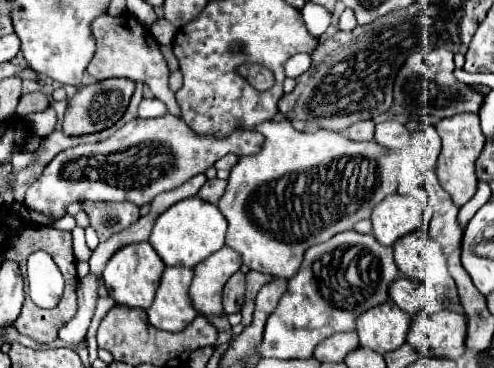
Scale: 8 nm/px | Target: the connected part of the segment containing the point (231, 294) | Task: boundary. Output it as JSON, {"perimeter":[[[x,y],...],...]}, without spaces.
{"perimeter":[[[236,272],[224,286],[224,312],[226,314],[240,312],[240,308],[244,304],[244,290],[246,290],[244,274]]]}

